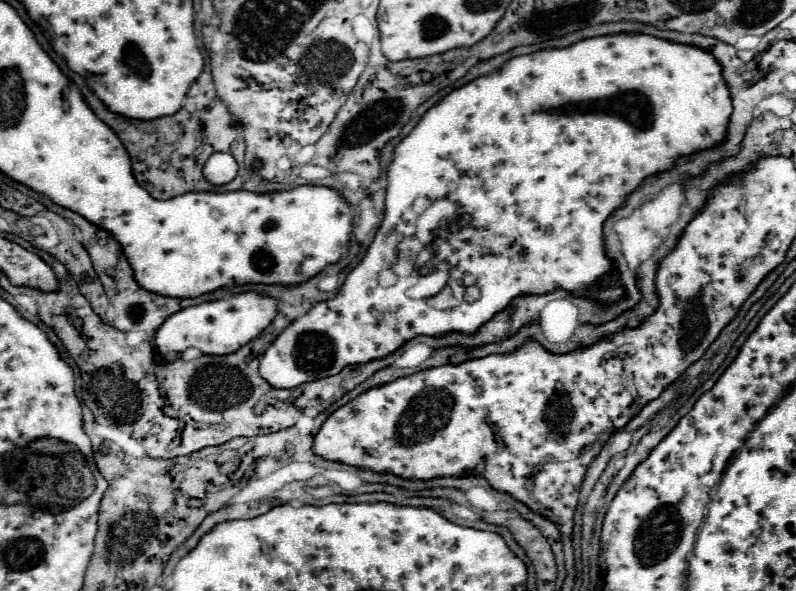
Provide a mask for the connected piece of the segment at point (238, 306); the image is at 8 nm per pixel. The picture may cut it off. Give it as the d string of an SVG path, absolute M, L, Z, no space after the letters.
M239 292L221 300L203 302L197 306L183 308L165 320L165 324L155 334L157 356L165 360L165 356L173 356L173 352L185 352L195 346L203 354L231 354L257 338L277 316L279 300L261 292Z

